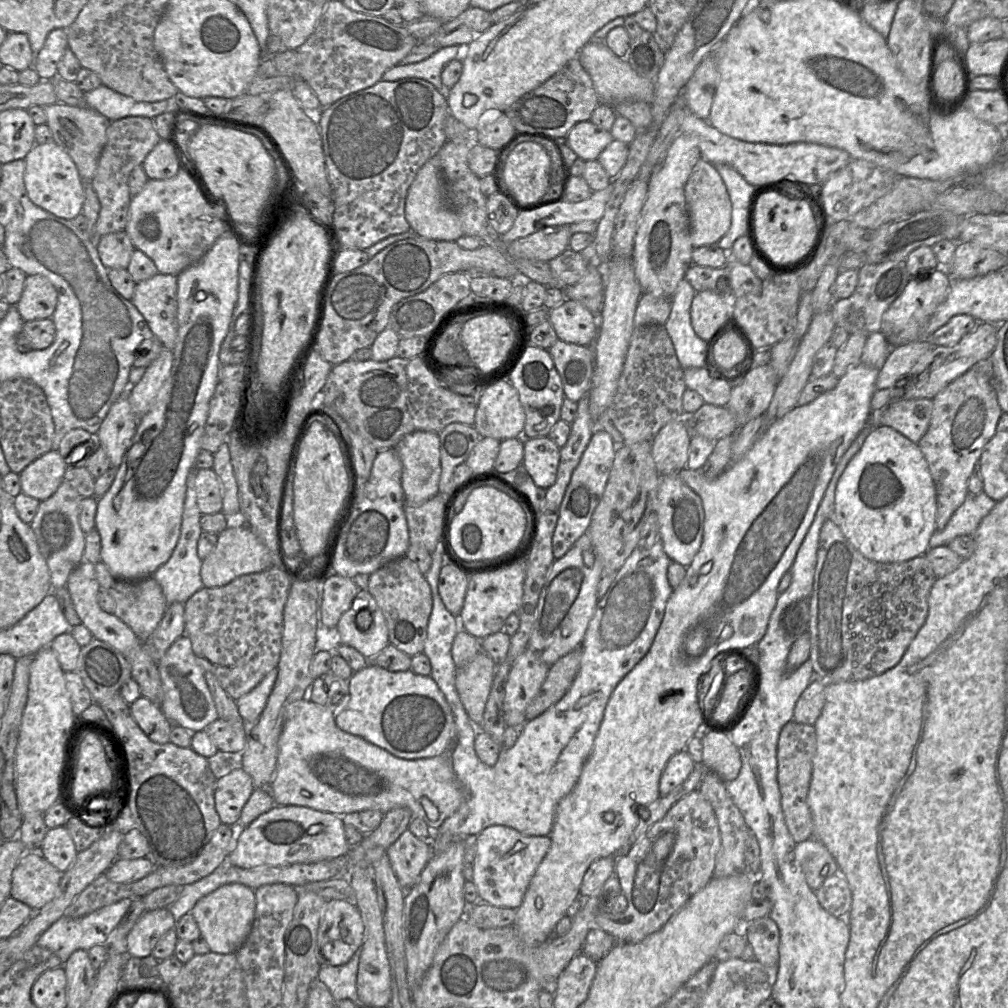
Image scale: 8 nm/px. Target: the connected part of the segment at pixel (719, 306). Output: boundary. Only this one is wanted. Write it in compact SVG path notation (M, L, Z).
M713 291L696 292L690 308L695 333L710 342L718 327L731 315L731 301Z

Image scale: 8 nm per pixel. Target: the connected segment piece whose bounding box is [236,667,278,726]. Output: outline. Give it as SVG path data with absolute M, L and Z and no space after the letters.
M272 669L249 693L236 700L237 708L248 726L259 719L277 679L278 669Z

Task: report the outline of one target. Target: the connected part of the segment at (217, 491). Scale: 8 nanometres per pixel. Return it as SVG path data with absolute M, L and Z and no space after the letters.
M213 469L198 470L195 491L197 504L202 515L222 511L222 485Z

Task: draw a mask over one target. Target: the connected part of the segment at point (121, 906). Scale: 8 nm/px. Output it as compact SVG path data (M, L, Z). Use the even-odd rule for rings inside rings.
M125 898L78 919L64 915L41 935L36 945L55 953L64 964L76 950L88 951L95 945L106 944L110 933L118 926L131 903L131 899Z

